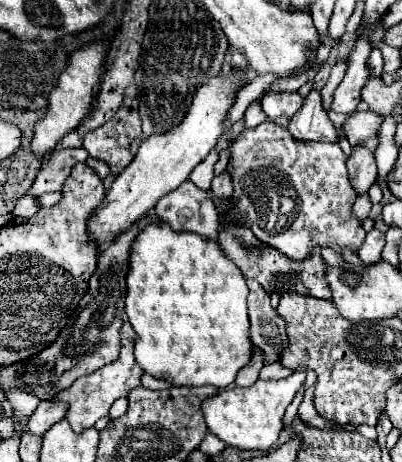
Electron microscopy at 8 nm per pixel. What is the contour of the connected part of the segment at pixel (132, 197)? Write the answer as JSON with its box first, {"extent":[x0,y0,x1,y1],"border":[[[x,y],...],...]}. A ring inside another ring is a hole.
{"extent":[89,68,247,248],"border":[[[231,68],[225,76],[221,74],[217,78],[211,78],[195,92],[187,116],[177,124],[177,128],[167,134],[149,136],[141,142],[133,162],[115,178],[103,204],[97,208],[95,216],[89,222],[91,240],[95,240],[99,248],[111,242],[121,230],[135,224],[135,220],[151,212],[159,198],[183,184],[193,172],[193,168],[207,158],[207,154],[215,148],[219,136],[223,134],[223,122],[237,98],[237,92],[247,82],[247,72],[239,68]]]}

